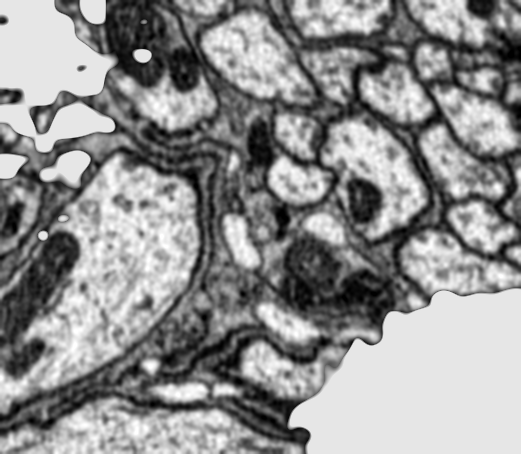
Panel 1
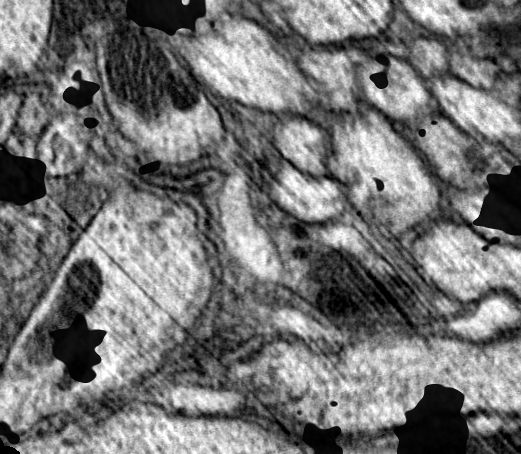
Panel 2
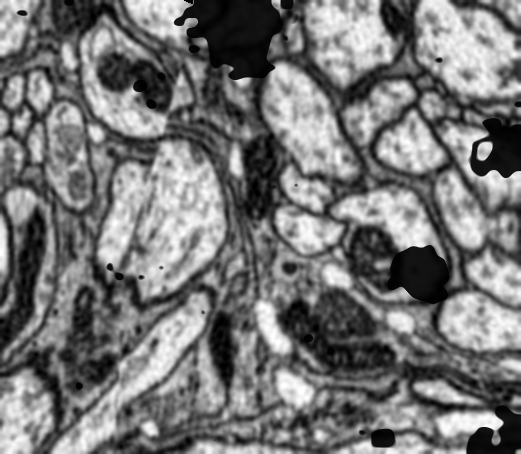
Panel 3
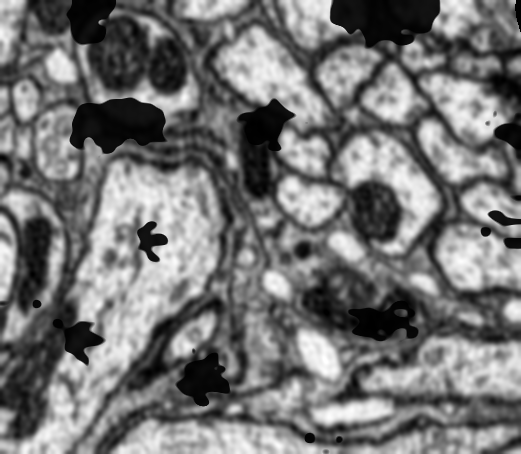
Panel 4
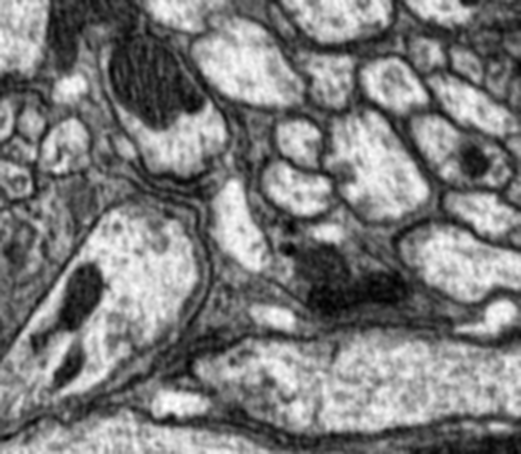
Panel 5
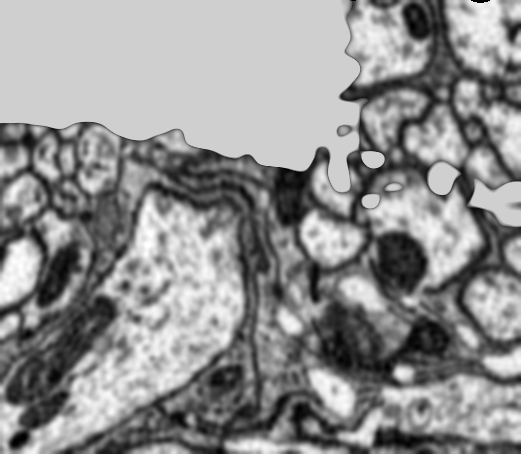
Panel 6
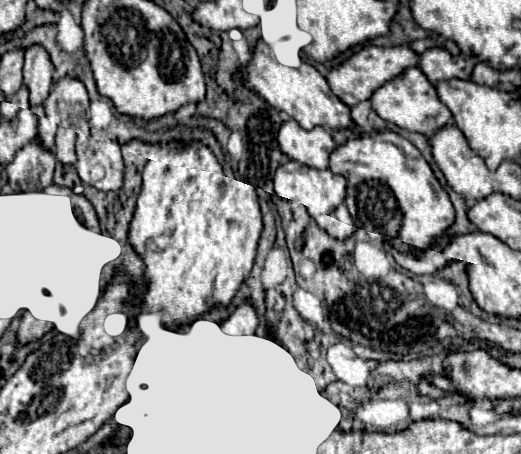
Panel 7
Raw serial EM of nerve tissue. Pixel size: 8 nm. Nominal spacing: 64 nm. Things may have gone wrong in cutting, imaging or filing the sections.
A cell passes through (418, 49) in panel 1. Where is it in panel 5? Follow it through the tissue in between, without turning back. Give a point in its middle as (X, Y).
(424, 52)

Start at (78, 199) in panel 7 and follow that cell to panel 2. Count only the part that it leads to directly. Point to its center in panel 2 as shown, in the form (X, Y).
(13, 245)

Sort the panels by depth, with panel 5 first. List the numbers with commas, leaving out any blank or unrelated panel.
5, 2, 1, 6, 4, 7, 3

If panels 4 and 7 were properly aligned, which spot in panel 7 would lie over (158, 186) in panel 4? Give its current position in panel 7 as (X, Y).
(191, 193)

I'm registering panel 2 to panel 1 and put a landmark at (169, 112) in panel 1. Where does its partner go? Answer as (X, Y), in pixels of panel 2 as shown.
(169, 131)

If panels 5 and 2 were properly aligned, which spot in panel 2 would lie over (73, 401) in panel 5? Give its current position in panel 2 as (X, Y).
(85, 397)

